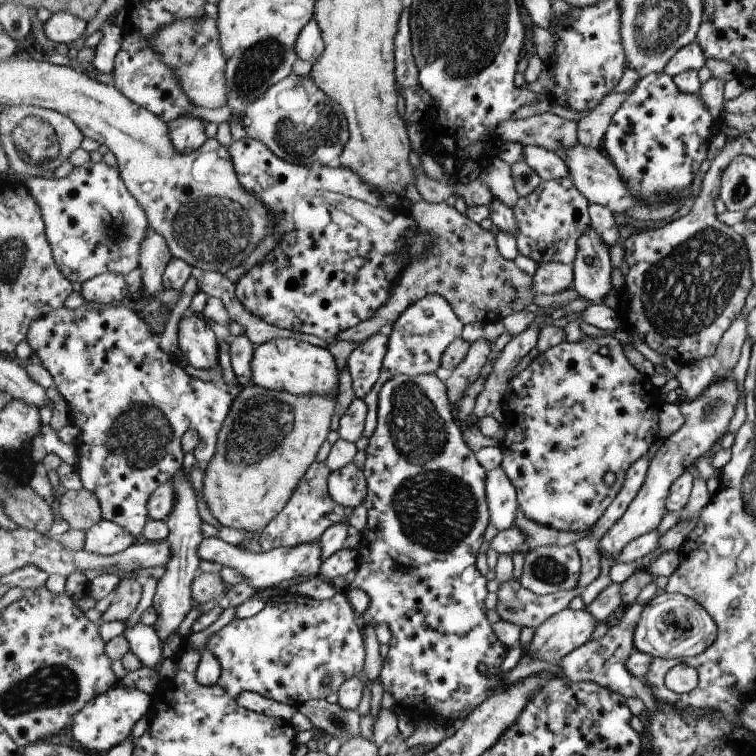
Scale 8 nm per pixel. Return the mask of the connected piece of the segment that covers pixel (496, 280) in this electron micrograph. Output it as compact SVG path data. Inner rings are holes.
M421 198L411 206L409 213L423 232L429 232L435 238L429 256L417 258L408 264L389 302L371 320L345 330L337 339L360 345L383 330L387 332L413 302L432 294L444 296L463 324L479 322L482 325L502 321L511 314L525 310L529 304L533 304L533 298L539 296L534 290L534 275L523 272L513 260L501 254L494 229L481 228L445 202L433 204Z

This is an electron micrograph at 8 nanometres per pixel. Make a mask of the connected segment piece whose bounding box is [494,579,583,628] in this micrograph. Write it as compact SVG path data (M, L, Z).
M513 579L500 583L496 593L498 602L494 609L505 622L517 624L521 628L537 628L554 614L565 610L582 590L577 587L557 594L538 595Z

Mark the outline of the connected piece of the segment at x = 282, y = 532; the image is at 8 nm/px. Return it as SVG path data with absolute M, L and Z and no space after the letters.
M326 462L313 463L311 470L305 474L305 478L297 486L293 493L292 500L283 509L283 512L271 521L271 524L262 530L260 537L260 546L263 551L273 550L275 547L293 548L301 544L311 544L319 541L324 532L337 524L337 522L349 522L351 510L337 504L336 499L329 492L328 478L332 476L332 470Z

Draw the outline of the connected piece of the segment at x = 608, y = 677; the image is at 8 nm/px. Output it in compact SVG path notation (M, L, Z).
M651 575L651 580L640 589L635 602L628 606L621 620L614 627L607 630L606 634L598 640L591 639L587 644L580 646L577 650L570 652L565 658L560 659L558 666L564 671L566 677L573 682L593 681L601 686L608 687L612 691L624 694L627 698L631 696L639 698L649 712L661 710L661 704L653 696L653 688L648 685L645 678L637 678L627 670L627 660L631 658L635 650L635 628L641 620L644 606L649 604L660 592L655 580L658 575Z

